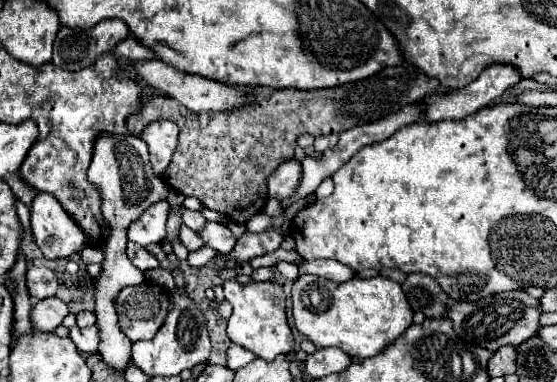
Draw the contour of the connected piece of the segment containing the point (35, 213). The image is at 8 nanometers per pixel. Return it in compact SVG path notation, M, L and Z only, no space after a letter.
M46 192L36 194L30 206L30 224L34 240L48 260L66 258L86 246L86 234L58 206L58 200Z

